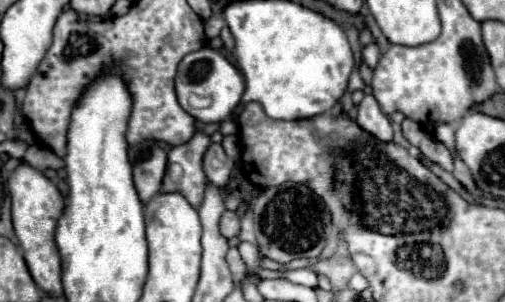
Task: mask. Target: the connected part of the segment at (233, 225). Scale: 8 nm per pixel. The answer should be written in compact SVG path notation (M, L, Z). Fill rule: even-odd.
M225 211L225 213L221 215L219 231L221 231L221 235L227 237L227 239L235 237L235 235L239 233L239 217L237 217L237 213L233 213L233 211Z

